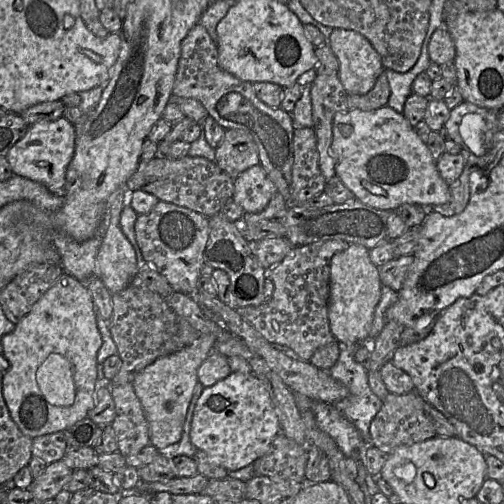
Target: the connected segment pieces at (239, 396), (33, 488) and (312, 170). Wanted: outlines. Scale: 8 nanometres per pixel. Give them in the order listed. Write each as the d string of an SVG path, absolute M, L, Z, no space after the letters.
M232 372L225 379L203 389L193 412L190 440L197 450L204 451L217 465L231 472L262 457L279 432L279 419L267 386L253 374Z
M64 459L47 465L44 472L29 487L35 501L54 501L70 480L73 469Z
M312 127L294 129L293 157L291 202L303 204L325 191L327 184L319 168L317 139Z

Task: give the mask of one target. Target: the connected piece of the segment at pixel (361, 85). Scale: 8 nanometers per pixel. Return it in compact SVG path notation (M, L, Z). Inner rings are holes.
M333 28L328 44L338 59L338 76L347 93L368 93L385 69L369 40L354 30Z

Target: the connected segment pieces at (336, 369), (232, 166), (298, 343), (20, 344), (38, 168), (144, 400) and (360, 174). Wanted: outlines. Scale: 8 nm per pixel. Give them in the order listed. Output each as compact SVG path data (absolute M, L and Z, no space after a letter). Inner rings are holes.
M341 345L338 360L329 370L325 371L348 388L348 396L337 402L335 406L355 425L363 440L371 445L369 426L380 410L382 400L368 385L368 371L365 366L355 360L359 345Z
M227 129L216 148L215 162L231 178L236 179L243 171L260 164L258 147L248 132Z
M328 240L293 247L280 263L270 268L269 279L274 284L272 299L259 306L236 308L236 312L267 342L287 346L296 353L298 359L309 361L318 348L335 340L328 320L330 261L336 253L343 251L348 246L349 244L344 241Z
M65 272L15 329L2 337L2 354L10 364L2 380L3 397L13 421L23 434L34 439L64 431L87 418L96 405L97 354L101 345L93 297L85 283Z
M64 116L55 120L40 120L30 125L27 133L17 141L7 154L7 160L15 175L43 184L51 193L64 196L66 171L76 147L75 125Z
M202 334L191 345L180 351L158 358L136 375L132 381L149 424L150 443L166 452L182 437L183 425L196 384L200 365L213 352L216 337Z
M385 105L375 110L349 109L336 112L332 124L331 152L334 159L335 175L361 203L380 210L394 211L404 204L436 206L446 204L451 198L450 187L440 176L436 161L409 121L402 113ZM342 125L350 125L352 132L344 137L340 132Z

